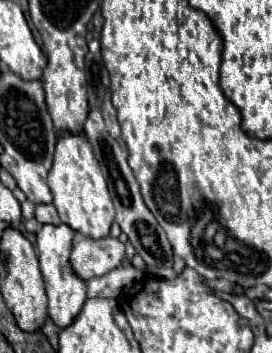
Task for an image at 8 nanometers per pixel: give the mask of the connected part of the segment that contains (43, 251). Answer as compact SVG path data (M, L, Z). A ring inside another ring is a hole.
M43 224L37 230L37 250L39 250L39 266L41 266L41 274L45 280L45 288L47 288L47 298L49 298L49 316L53 318L53 322L59 328L69 326L69 322L73 322L73 318L77 316L77 310L81 310L81 306L85 304L85 292L87 292L87 282L81 280L69 266L69 254L73 250L73 238L75 238L75 230L65 226L65 224Z

